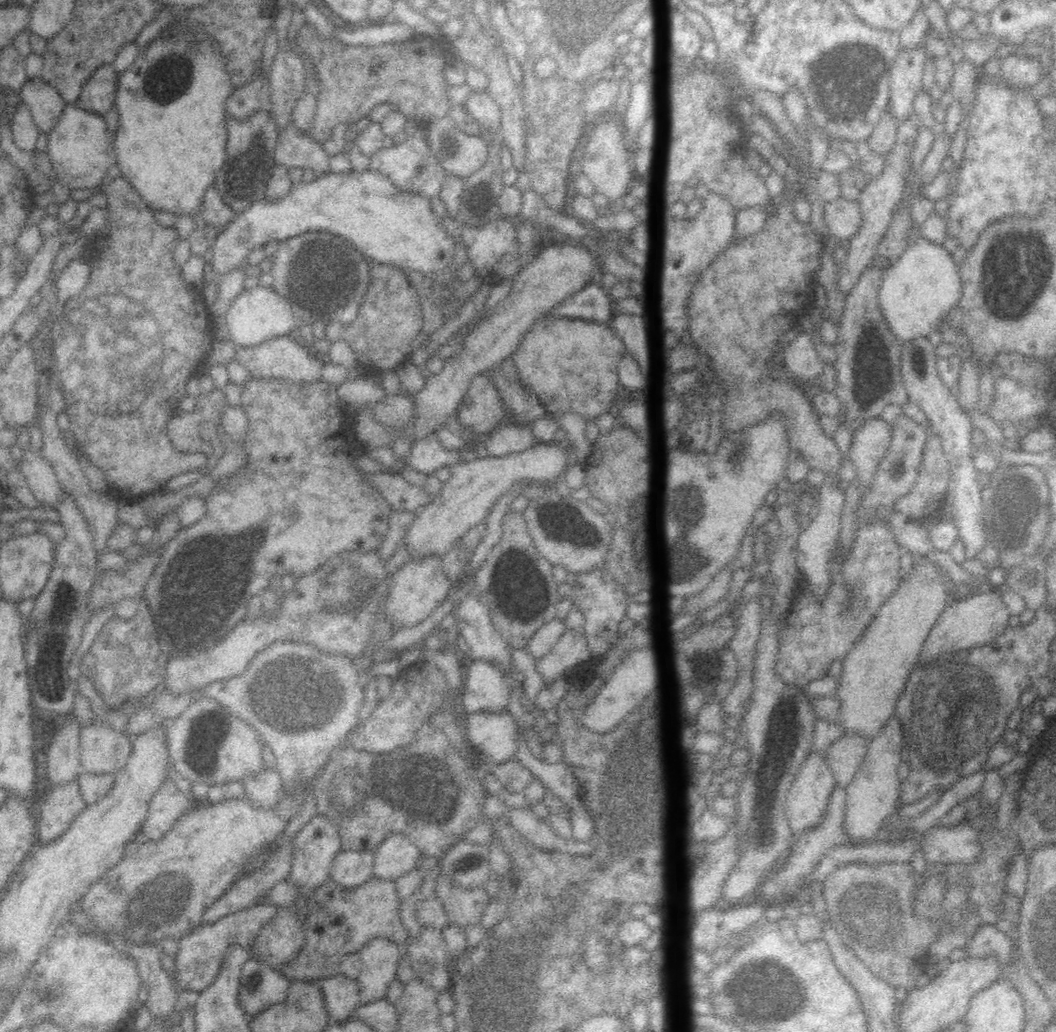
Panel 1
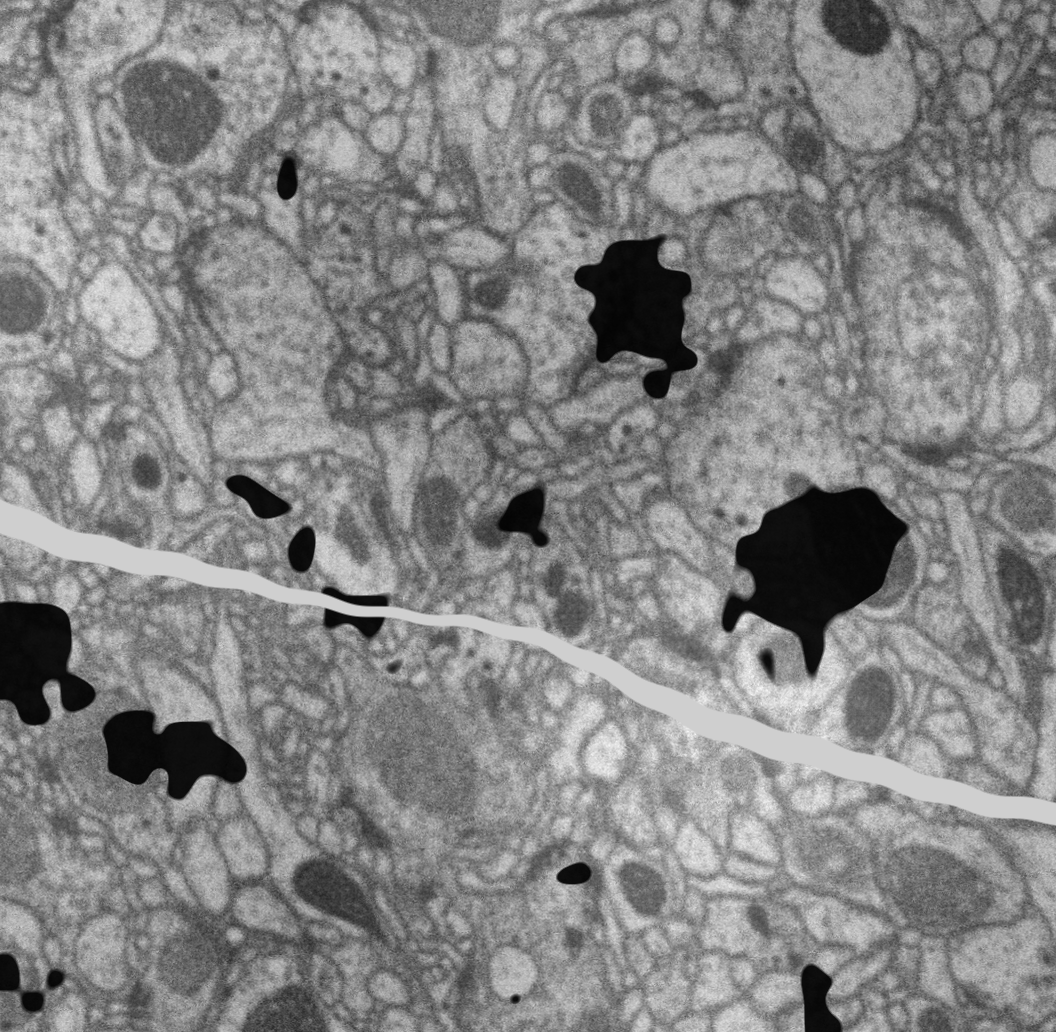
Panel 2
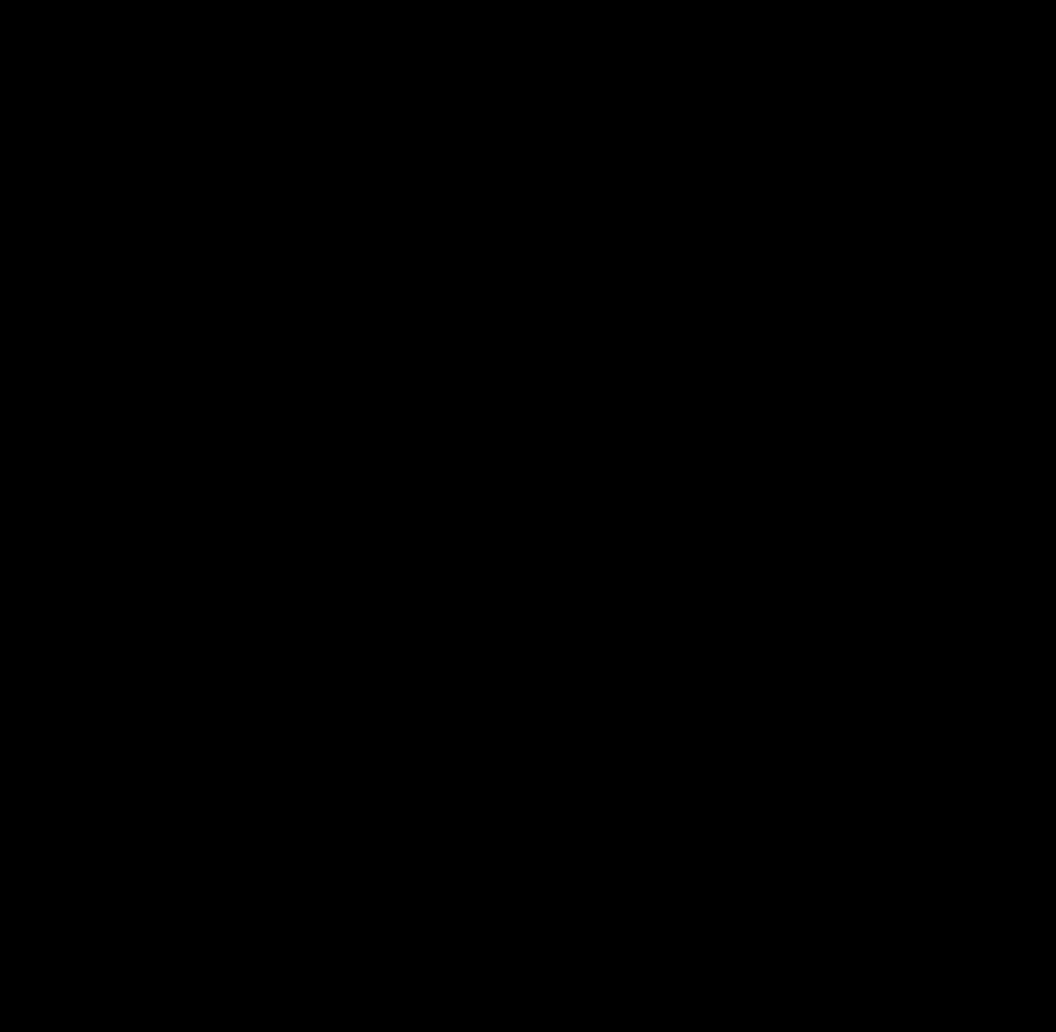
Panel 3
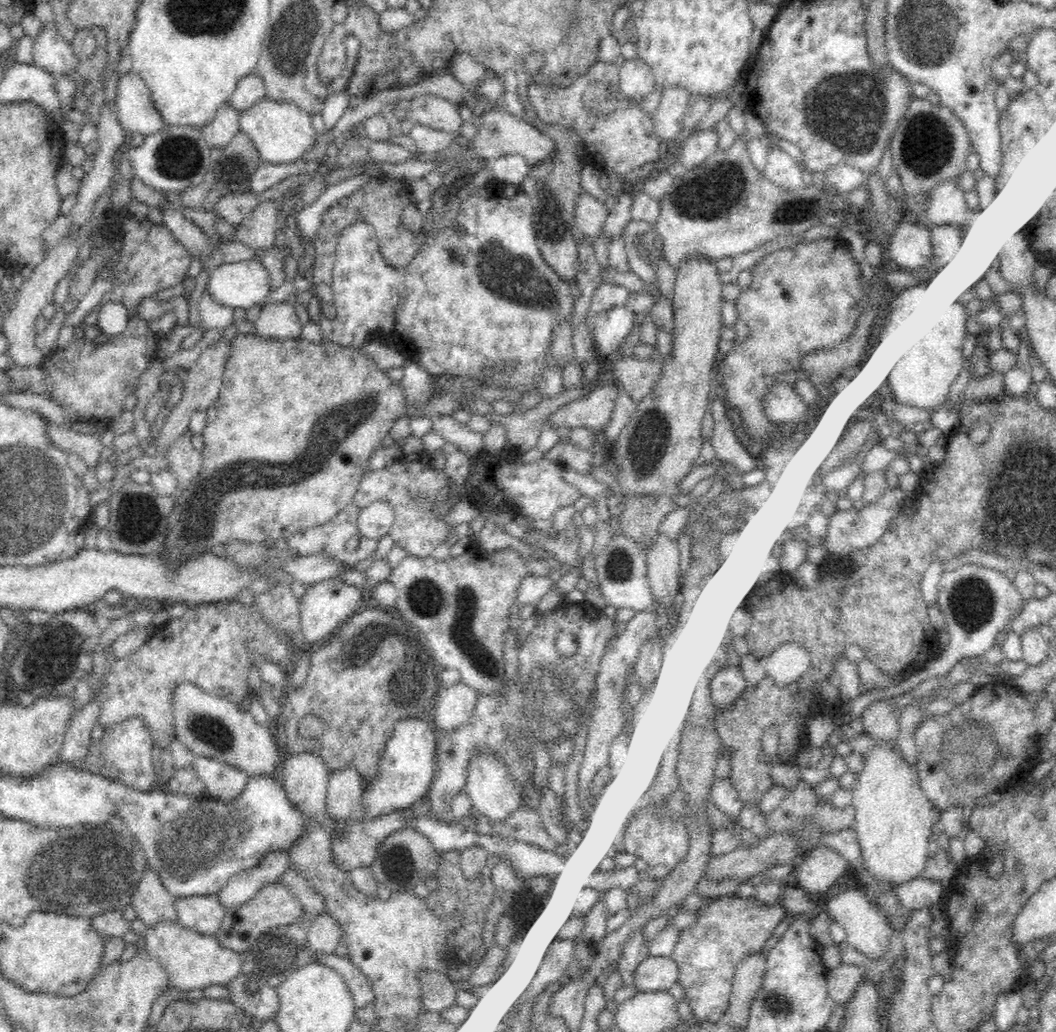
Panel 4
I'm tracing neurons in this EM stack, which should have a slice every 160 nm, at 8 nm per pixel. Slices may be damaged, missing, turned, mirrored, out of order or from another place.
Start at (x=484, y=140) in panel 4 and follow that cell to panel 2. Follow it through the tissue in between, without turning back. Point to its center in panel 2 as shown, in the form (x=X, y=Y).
(x=553, y=113)

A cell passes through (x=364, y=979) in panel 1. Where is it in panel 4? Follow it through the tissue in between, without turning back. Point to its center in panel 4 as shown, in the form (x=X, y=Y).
(x=360, y=989)

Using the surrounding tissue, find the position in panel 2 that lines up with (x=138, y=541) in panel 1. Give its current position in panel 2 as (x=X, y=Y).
(x=927, y=502)

